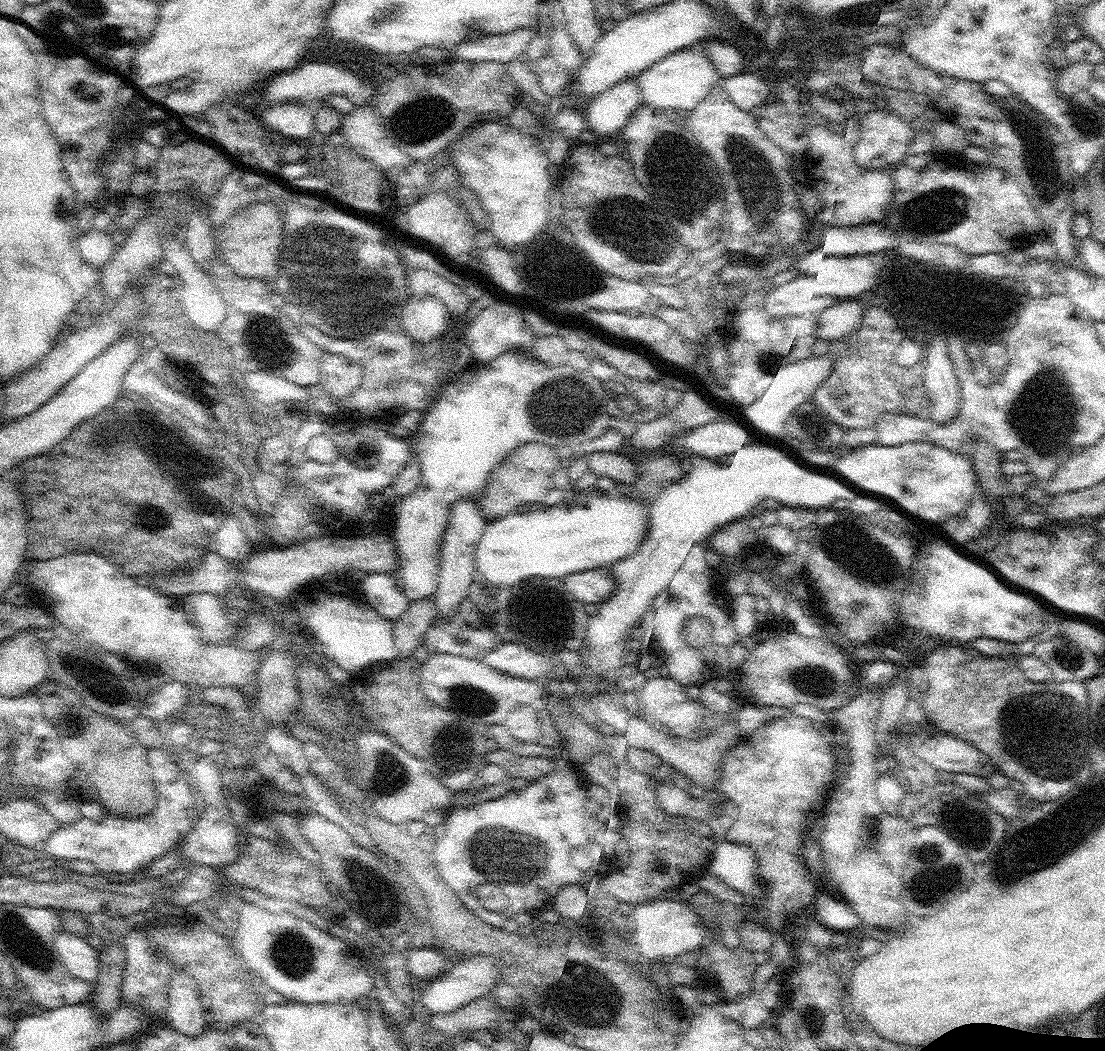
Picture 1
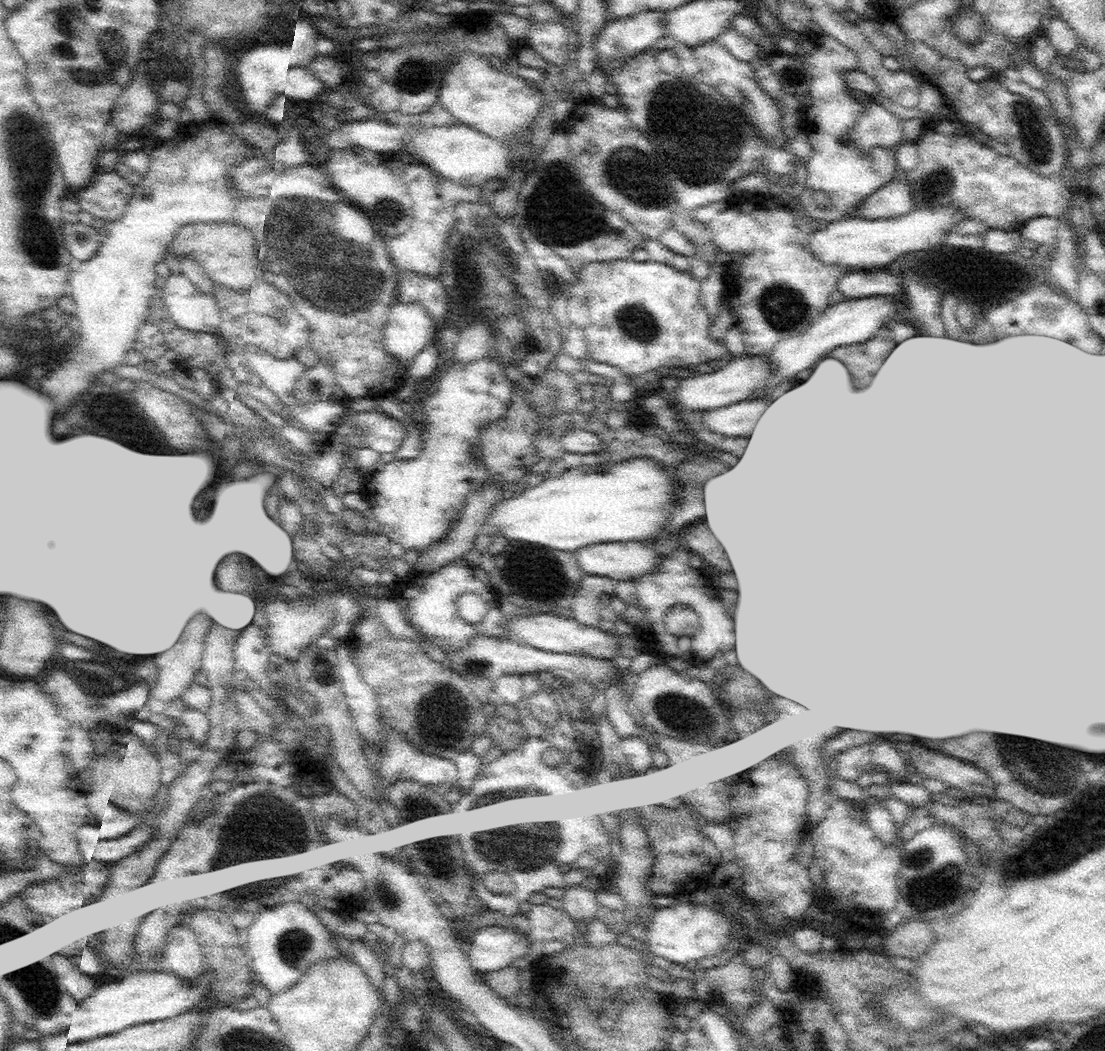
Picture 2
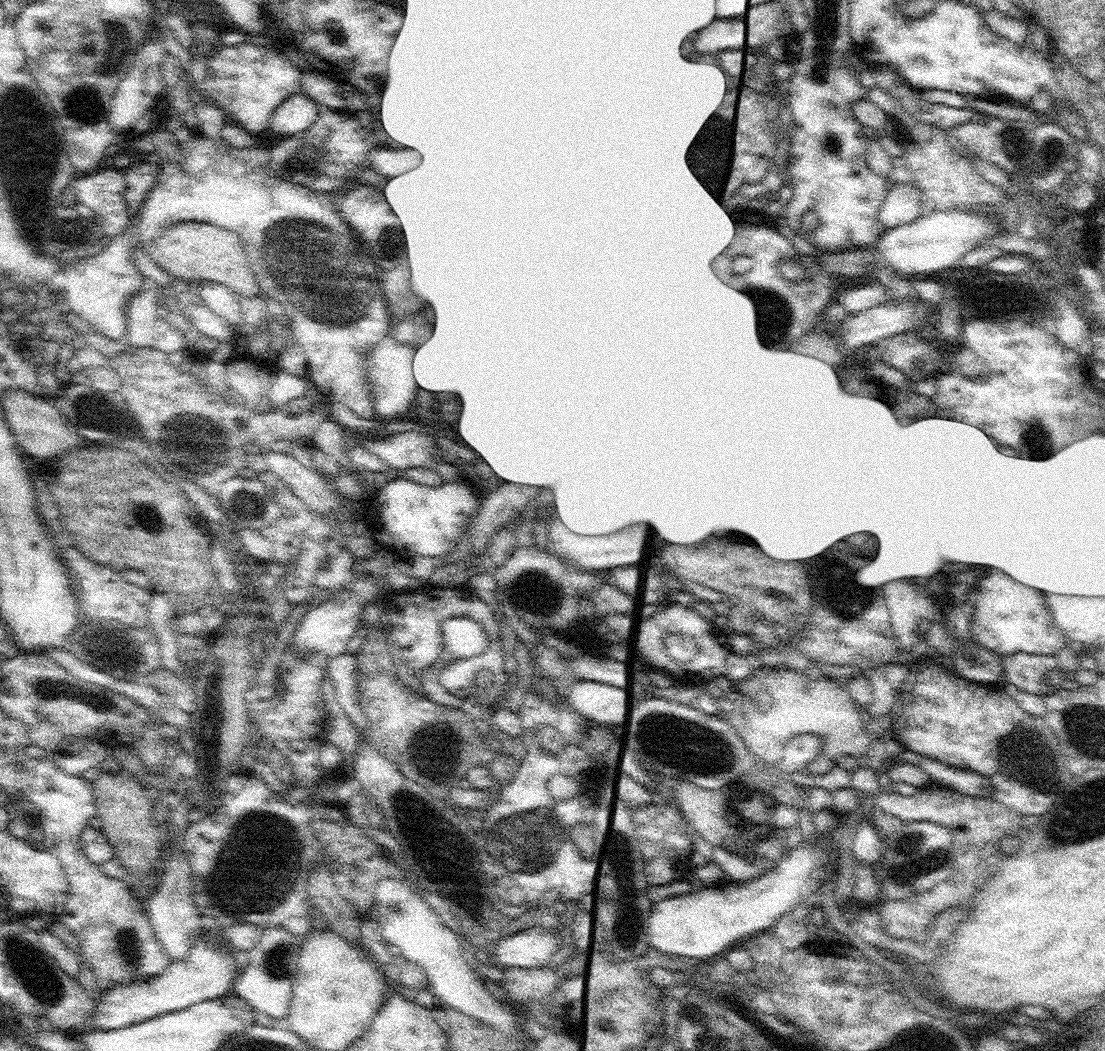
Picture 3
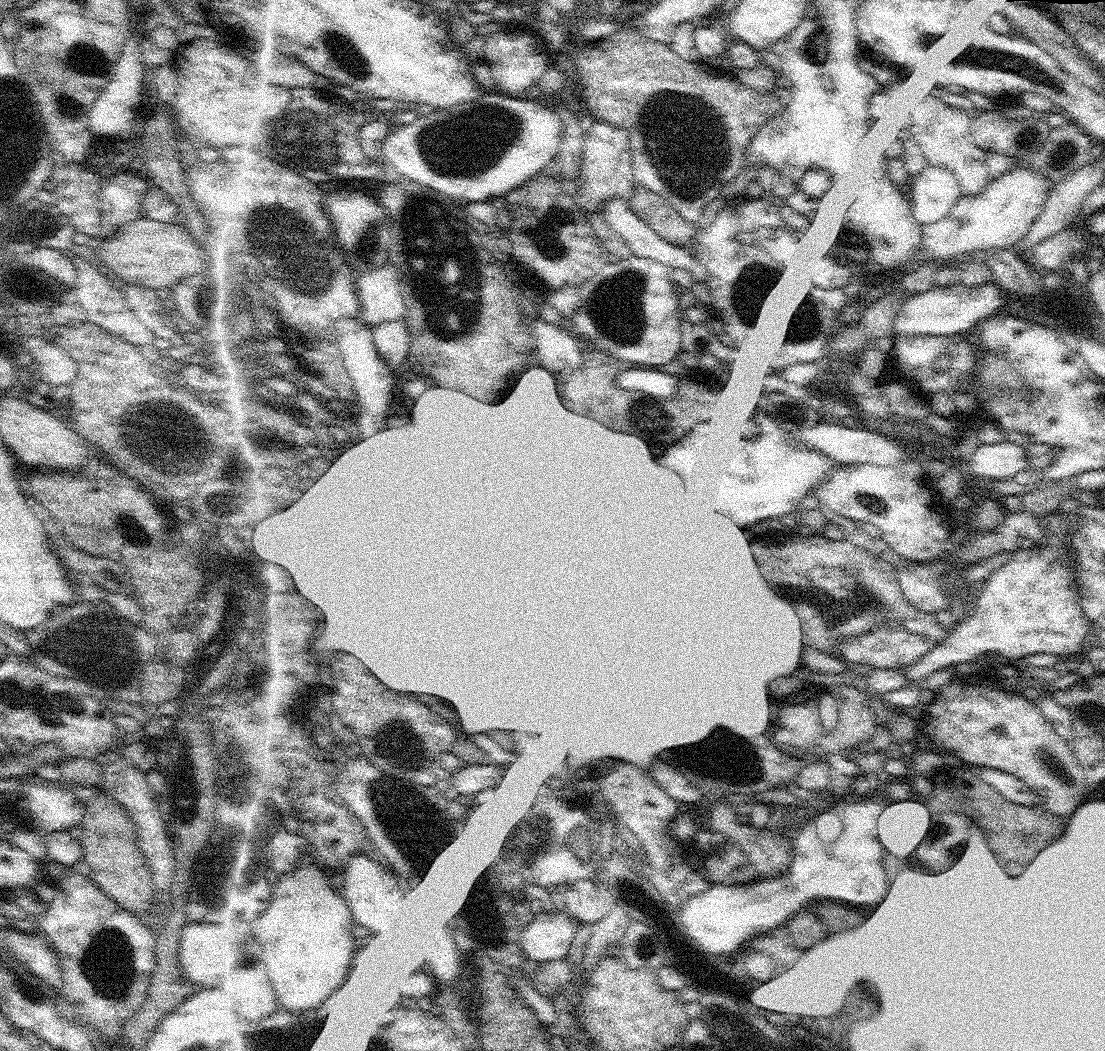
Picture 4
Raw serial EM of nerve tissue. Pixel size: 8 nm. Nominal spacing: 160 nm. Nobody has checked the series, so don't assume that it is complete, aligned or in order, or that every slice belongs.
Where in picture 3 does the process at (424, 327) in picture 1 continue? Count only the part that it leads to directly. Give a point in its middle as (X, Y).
(396, 372)

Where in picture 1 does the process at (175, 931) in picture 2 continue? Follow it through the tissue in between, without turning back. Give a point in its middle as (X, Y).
(185, 1012)

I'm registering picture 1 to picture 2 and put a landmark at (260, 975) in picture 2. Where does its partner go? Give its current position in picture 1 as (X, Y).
(252, 989)

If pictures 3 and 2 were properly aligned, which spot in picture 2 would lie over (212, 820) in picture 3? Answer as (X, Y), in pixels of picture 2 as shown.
(207, 797)

